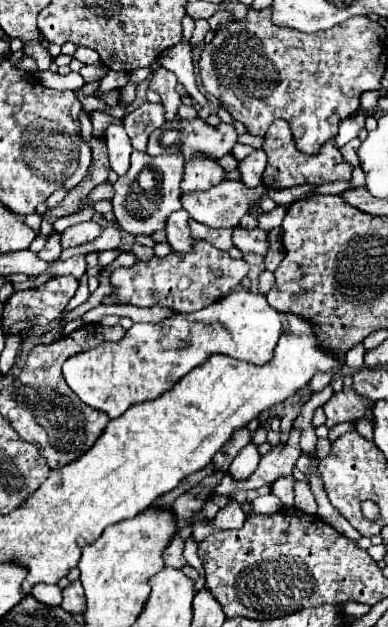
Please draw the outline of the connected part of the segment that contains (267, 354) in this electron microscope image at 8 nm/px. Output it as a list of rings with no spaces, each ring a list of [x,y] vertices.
[[[240,289],[212,301],[200,311],[174,313],[158,323],[134,323],[120,341],[106,341],[66,359],[62,371],[68,387],[82,403],[110,417],[120,417],[132,403],[156,399],[166,393],[180,377],[214,353],[256,365],[270,361],[280,333],[280,315],[268,305],[266,297]]]

